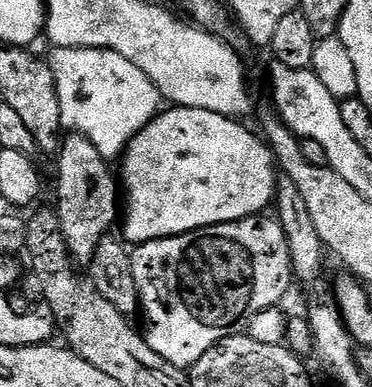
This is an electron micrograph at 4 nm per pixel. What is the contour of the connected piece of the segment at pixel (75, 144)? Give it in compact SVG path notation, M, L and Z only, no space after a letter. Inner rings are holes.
M76 132L68 133L57 153L57 204L60 230L67 240L68 250L74 261L88 265L93 258L99 240L113 222L119 218L119 186L116 177L109 172L107 160L86 137Z

